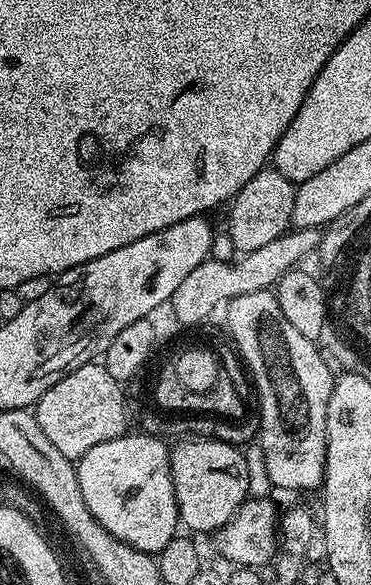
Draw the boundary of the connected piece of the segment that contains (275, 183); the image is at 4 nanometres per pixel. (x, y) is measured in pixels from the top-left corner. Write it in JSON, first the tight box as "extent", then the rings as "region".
{"extent":[228,167,294,254],"region":[[[272,167],[256,173],[236,194],[228,206],[231,241],[240,254],[251,253],[288,230],[294,210],[294,182]]]}

